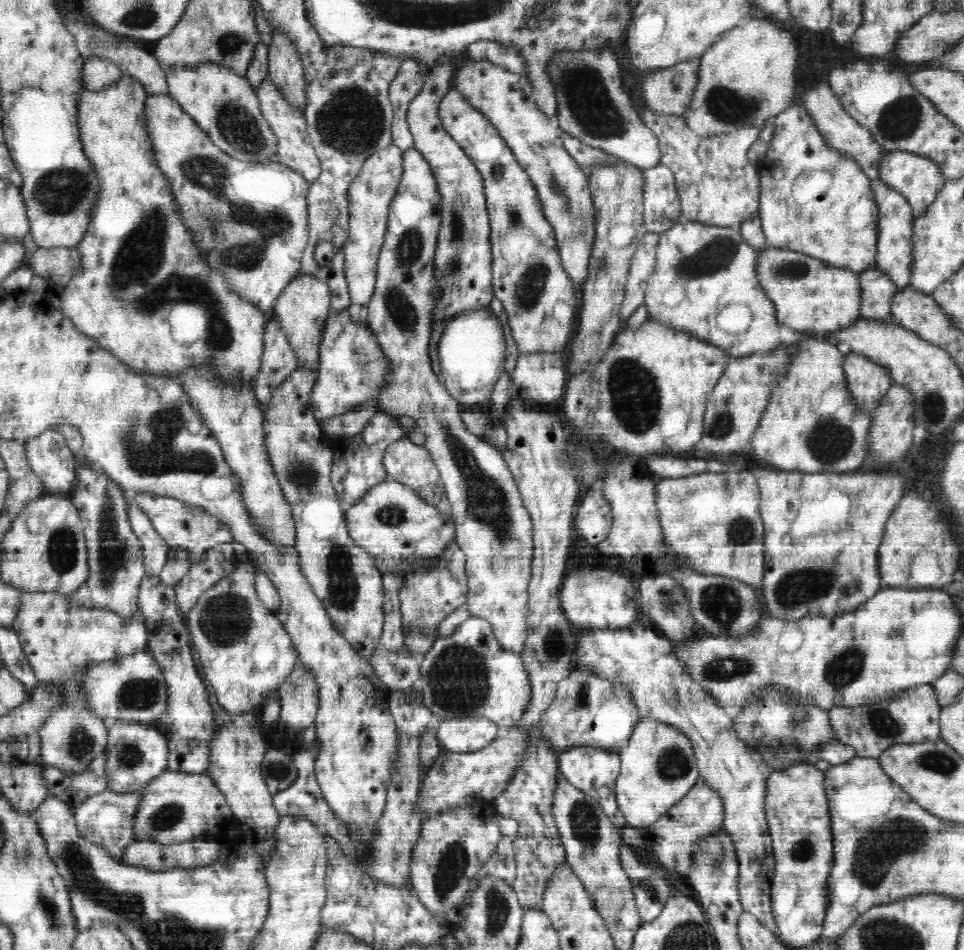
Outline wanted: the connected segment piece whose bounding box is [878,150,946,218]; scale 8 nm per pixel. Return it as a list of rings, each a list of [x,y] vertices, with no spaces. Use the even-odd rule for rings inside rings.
[[[902,150],[886,153],[878,168],[878,178],[904,195],[912,210],[913,218],[918,218],[925,213],[925,210],[936,200],[937,194],[942,190],[946,181],[934,160]]]

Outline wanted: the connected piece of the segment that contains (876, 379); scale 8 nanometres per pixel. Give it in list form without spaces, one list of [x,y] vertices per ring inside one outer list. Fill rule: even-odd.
[[[858,353],[845,356],[846,386],[852,400],[865,411],[873,411],[892,386],[890,370]]]

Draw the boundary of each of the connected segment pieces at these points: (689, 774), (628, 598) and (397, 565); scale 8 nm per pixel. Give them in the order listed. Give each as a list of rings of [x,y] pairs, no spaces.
[[[653,718],[638,721],[619,757],[621,770],[614,791],[628,827],[646,828],[660,820],[671,806],[688,794],[692,786],[702,781],[690,739],[674,725]]]
[[[583,556],[582,563],[564,576],[558,596],[560,606],[574,631],[583,633],[590,629],[623,629],[637,622],[639,593],[628,578],[613,571],[597,569],[593,562]]]
[[[385,480],[372,486],[359,502],[345,506],[344,517],[348,534],[356,545],[373,555],[374,565],[381,573],[404,573],[405,576],[420,570],[455,542],[452,515],[442,515],[438,507],[427,504],[412,487],[398,481]]]

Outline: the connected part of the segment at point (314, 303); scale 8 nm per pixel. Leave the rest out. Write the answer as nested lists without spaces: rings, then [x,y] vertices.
[[[297,276],[288,283],[272,306],[270,315],[280,321],[280,327],[286,333],[286,341],[296,353],[296,370],[316,370],[319,368],[319,344],[323,339],[330,305],[331,292],[325,282],[311,276]]]

